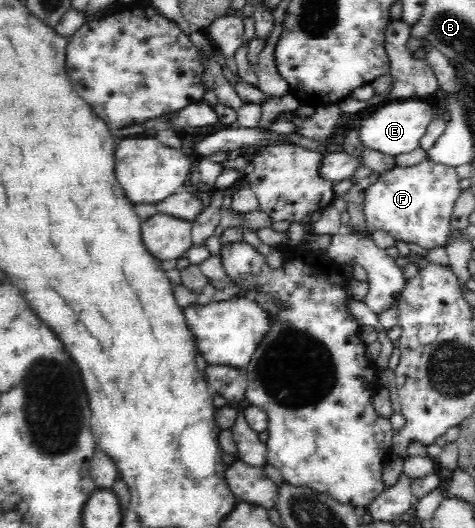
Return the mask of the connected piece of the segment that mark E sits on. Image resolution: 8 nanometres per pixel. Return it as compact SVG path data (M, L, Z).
M389 101L384 103L384 107L380 106L374 115L369 115L360 122L360 127L357 129L358 137L364 148L396 158L404 153L414 152L418 148L420 137L424 135L435 114L435 105L432 102Z

